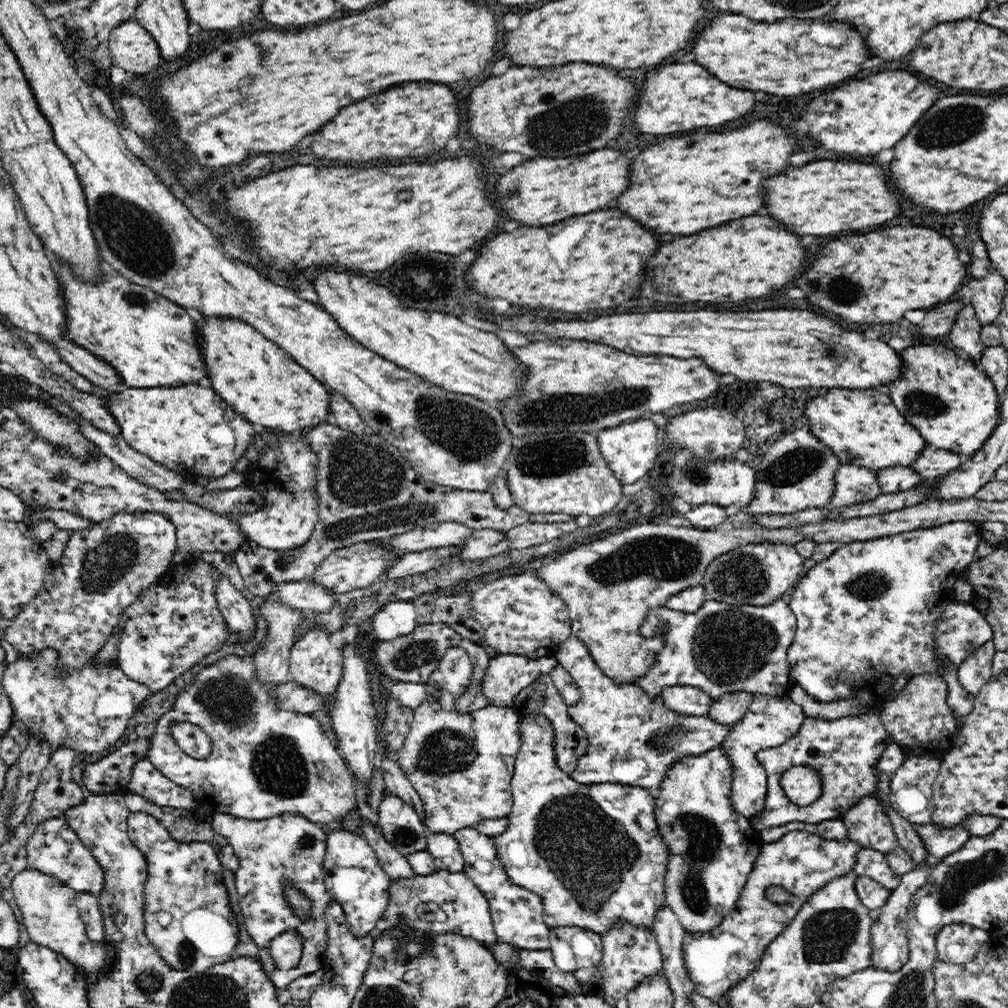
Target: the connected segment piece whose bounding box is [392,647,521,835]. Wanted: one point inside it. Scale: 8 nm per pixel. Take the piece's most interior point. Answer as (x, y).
(461, 764)

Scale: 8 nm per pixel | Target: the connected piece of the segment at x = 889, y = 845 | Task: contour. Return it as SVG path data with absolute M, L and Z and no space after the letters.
M873 795L862 798L843 818L847 837L862 848L886 854L898 846L895 829L887 815L886 804Z

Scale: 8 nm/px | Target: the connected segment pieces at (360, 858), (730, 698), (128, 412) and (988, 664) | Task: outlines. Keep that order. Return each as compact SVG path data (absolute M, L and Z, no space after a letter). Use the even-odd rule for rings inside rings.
M345 829L329 832L327 851L323 860L324 882L328 892L343 908L349 932L358 938L368 936L375 930L378 920L389 902L391 878L379 863L374 849L356 832Z
M747 690L724 694L715 699L707 716L718 724L732 727L749 710L753 696Z
M198 383L183 387L127 388L101 398L118 423L126 444L176 474L193 479L232 473L248 446L255 446L256 426L238 414L212 388Z
M988 640L957 670L960 685L974 698L992 678L992 660L996 652L993 641Z

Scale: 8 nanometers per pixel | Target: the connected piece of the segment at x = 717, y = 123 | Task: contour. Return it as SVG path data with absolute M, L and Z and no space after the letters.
M696 62L686 64L668 64L654 72L648 72L644 90L634 112L634 122L640 132L646 134L672 134L686 132L696 128L720 128L726 122L742 118L754 106L754 92L744 92L738 88L728 88L708 74L706 68L700 68Z

